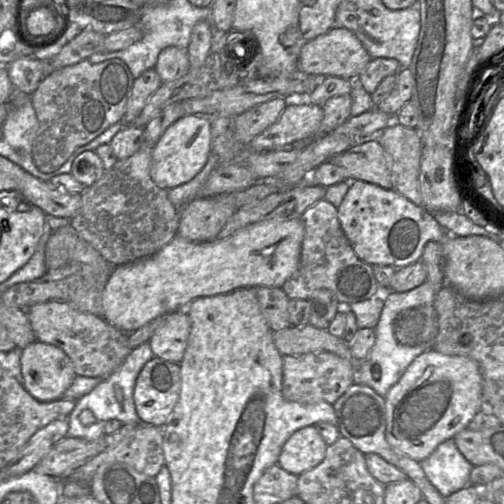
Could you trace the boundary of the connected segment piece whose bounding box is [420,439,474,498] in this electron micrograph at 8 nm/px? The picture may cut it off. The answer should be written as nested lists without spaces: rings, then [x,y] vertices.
[[[449,439],[441,443],[436,450],[428,458],[421,461],[420,464],[430,483],[445,498],[465,488],[470,483],[470,473],[474,468],[459,451],[454,439]]]

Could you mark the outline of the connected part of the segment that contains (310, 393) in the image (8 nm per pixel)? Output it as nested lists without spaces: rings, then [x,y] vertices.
[[[331,352],[283,356],[282,393],[286,400],[292,402],[334,404],[351,385],[356,383],[356,374],[357,370],[349,361]]]

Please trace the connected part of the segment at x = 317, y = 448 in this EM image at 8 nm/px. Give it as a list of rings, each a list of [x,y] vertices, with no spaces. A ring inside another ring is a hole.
[[[315,426],[301,428],[284,444],[277,465],[300,476],[324,460],[327,447]]]

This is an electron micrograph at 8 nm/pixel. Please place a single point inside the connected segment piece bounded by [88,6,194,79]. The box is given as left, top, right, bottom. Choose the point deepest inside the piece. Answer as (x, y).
(158, 32)

